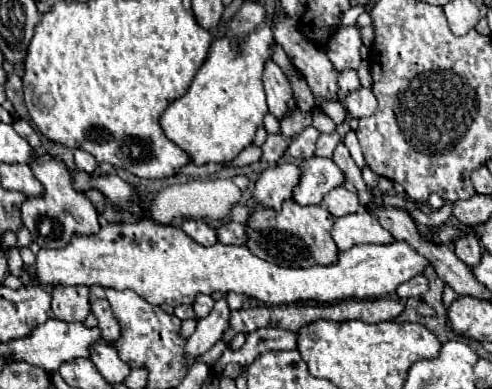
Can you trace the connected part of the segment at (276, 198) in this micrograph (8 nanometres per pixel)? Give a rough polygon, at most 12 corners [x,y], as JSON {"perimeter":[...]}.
{"perimeter":[[291,163],[265,169],[247,205],[279,211],[293,197],[301,169]]}

